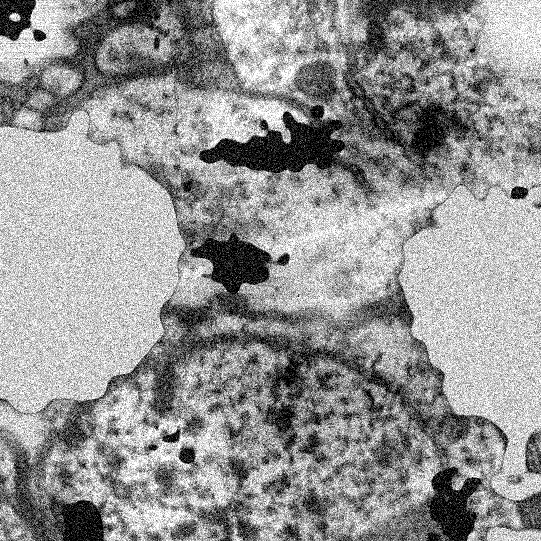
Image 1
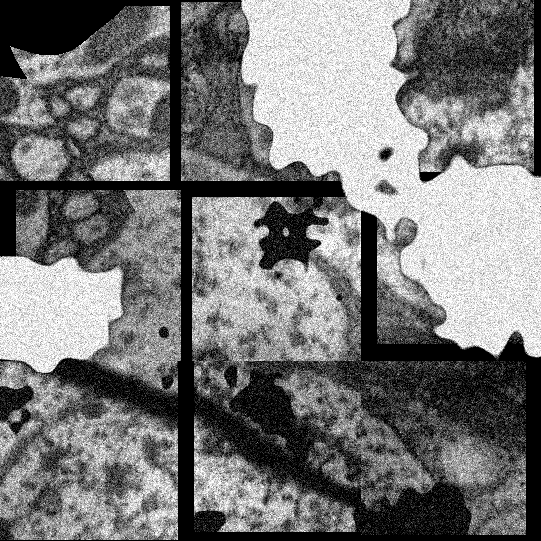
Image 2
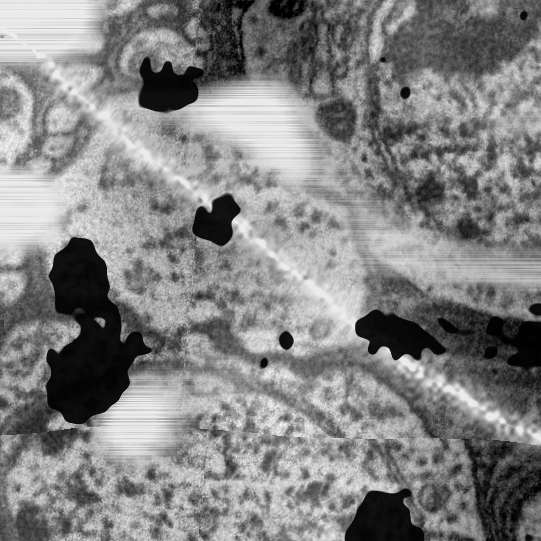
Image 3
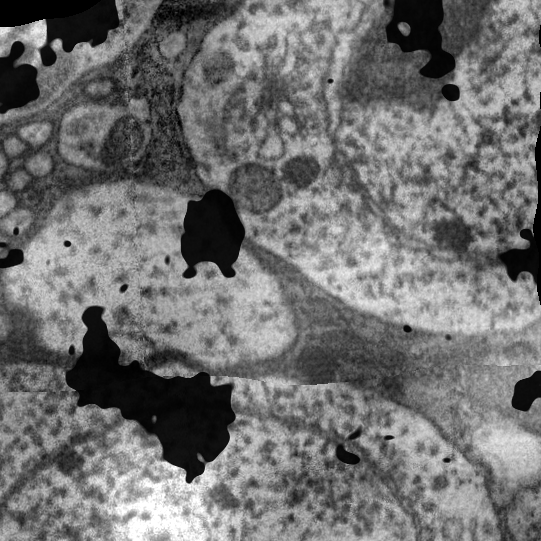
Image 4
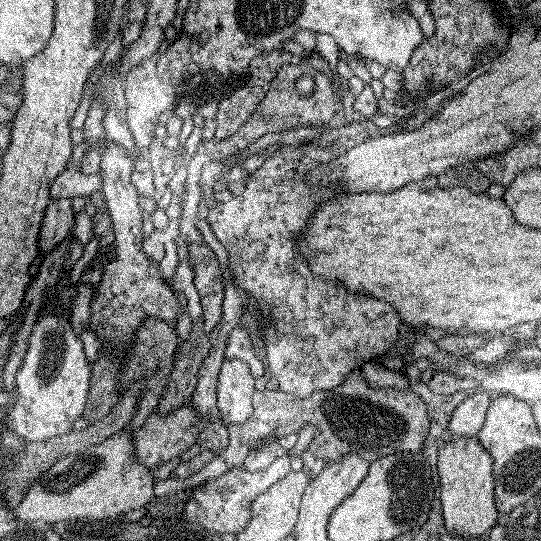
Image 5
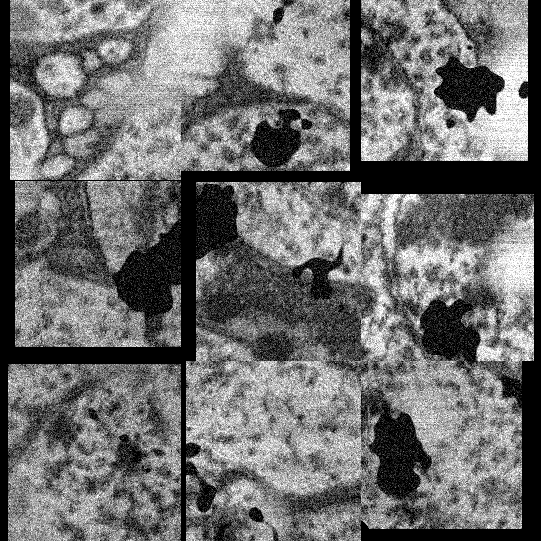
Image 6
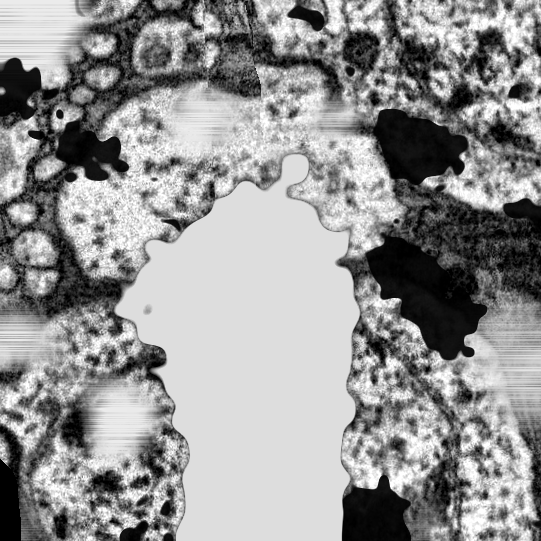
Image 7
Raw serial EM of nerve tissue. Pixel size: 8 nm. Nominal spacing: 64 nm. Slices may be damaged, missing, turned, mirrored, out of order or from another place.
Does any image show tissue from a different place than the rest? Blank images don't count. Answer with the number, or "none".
5

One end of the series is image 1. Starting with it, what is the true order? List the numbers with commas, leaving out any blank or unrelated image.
1, 3, 7, 6, 2, 4

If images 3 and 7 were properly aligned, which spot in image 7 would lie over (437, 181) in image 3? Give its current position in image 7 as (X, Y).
(464, 95)

